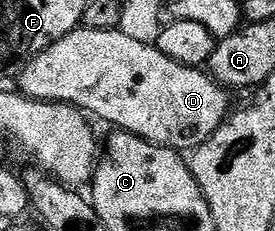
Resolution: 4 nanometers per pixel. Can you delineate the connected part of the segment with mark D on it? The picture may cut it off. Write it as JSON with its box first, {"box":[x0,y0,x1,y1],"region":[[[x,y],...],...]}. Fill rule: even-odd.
{"box":[19,26,230,150],"region":[[[78,26],[75,31],[67,33],[63,38],[59,38],[51,46],[47,46],[47,50],[43,50],[35,59],[21,71],[19,77],[19,91],[22,96],[28,100],[42,100],[43,102],[51,102],[53,104],[69,104],[73,108],[80,108],[82,112],[90,117],[98,116],[101,120],[106,120],[107,123],[113,124],[114,129],[122,132],[130,132],[139,138],[143,138],[152,144],[158,144],[160,148],[175,148],[178,150],[192,150],[198,148],[203,142],[207,142],[207,138],[211,138],[211,134],[215,134],[215,130],[219,130],[219,126],[225,123],[230,115],[229,96],[230,93],[221,85],[213,81],[213,77],[208,71],[201,68],[188,68],[179,62],[175,62],[171,58],[167,58],[167,54],[163,54],[152,43],[144,44],[141,41],[135,41],[132,38],[127,38],[120,30],[114,29],[89,29]]]}

